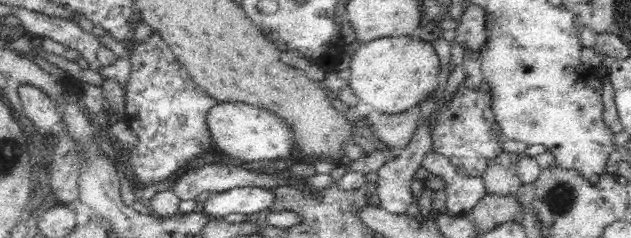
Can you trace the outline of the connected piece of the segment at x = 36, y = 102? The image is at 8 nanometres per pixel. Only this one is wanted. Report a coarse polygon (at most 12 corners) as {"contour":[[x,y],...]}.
{"contour":[[20,84],[18,97],[32,131],[52,135],[58,105],[38,87]]}

